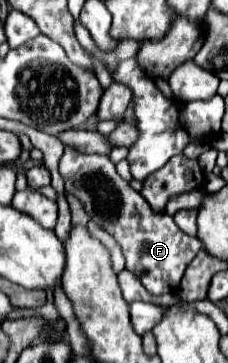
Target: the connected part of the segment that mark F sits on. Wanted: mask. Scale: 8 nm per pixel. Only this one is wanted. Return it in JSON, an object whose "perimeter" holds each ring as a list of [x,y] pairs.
{"perimeter":[[[65,147],[63,157],[59,159],[59,171],[65,179],[65,189],[85,205],[91,221],[117,239],[127,259],[127,269],[141,279],[143,287],[151,295],[175,293],[187,265],[201,251],[201,241],[183,233],[171,215],[153,211],[143,195],[119,177],[115,163],[107,155],[79,155],[79,151]]]}

